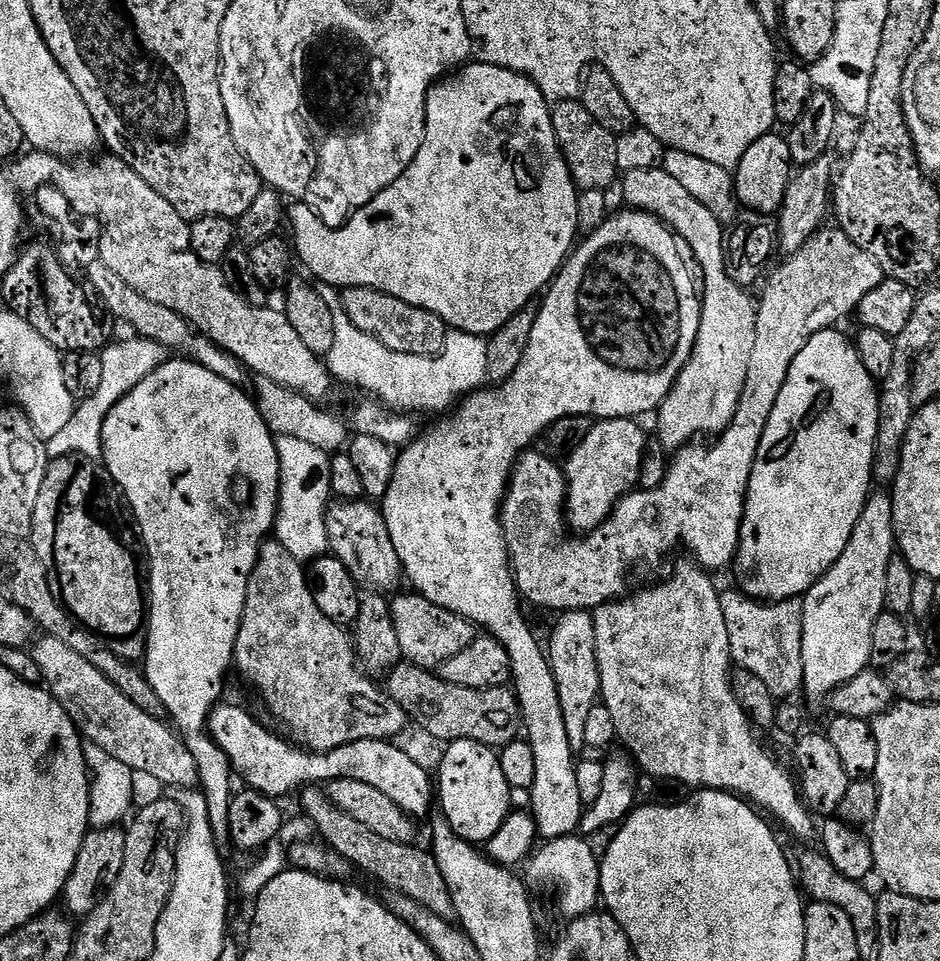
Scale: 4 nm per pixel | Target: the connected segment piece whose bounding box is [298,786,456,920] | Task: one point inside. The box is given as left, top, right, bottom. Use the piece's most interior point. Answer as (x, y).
(404, 869)

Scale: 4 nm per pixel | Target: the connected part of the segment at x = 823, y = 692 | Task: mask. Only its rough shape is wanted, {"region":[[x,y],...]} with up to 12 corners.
{"region":[[873,491],[802,600],[809,701],[872,664],[895,544]]}

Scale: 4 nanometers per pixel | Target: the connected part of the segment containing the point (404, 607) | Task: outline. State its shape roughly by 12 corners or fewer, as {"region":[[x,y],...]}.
{"region":[[425,596],[390,604],[400,655],[439,669],[478,629]]}

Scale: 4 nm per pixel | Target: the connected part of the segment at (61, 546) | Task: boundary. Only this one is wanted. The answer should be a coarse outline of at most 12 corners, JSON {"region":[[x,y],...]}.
{"region":[[60,526],[68,602],[86,634],[128,640],[146,620],[142,572],[111,527]]}

